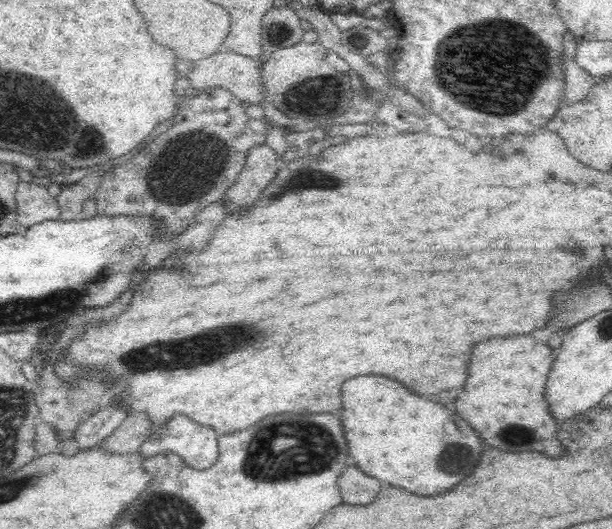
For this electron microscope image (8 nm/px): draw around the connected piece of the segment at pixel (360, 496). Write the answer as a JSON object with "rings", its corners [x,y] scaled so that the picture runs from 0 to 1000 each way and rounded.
{"rings":[[[574,881],[557,896],[554,907],[557,919],[557,945],[562,953],[570,955],[600,955],[613,945],[619,934],[623,911],[616,904],[600,900],[587,885]]]}

